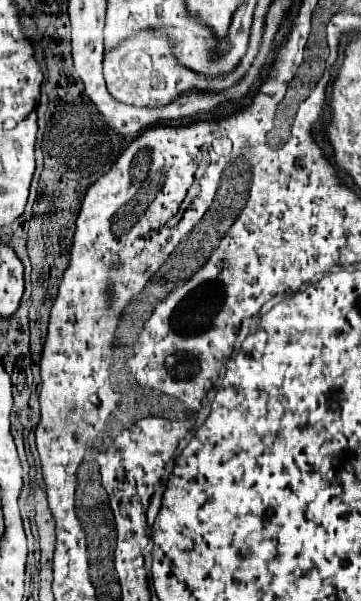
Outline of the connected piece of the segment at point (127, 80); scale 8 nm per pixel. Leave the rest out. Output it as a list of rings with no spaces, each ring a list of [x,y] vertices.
[[[136,32],[130,40],[122,42],[116,50],[112,50],[104,58],[104,78],[108,92],[122,104],[142,106],[142,108],[160,108],[180,98],[182,92],[188,90],[204,90],[208,88],[208,78],[196,74],[188,68],[176,64],[170,56],[168,42],[158,32]]]

